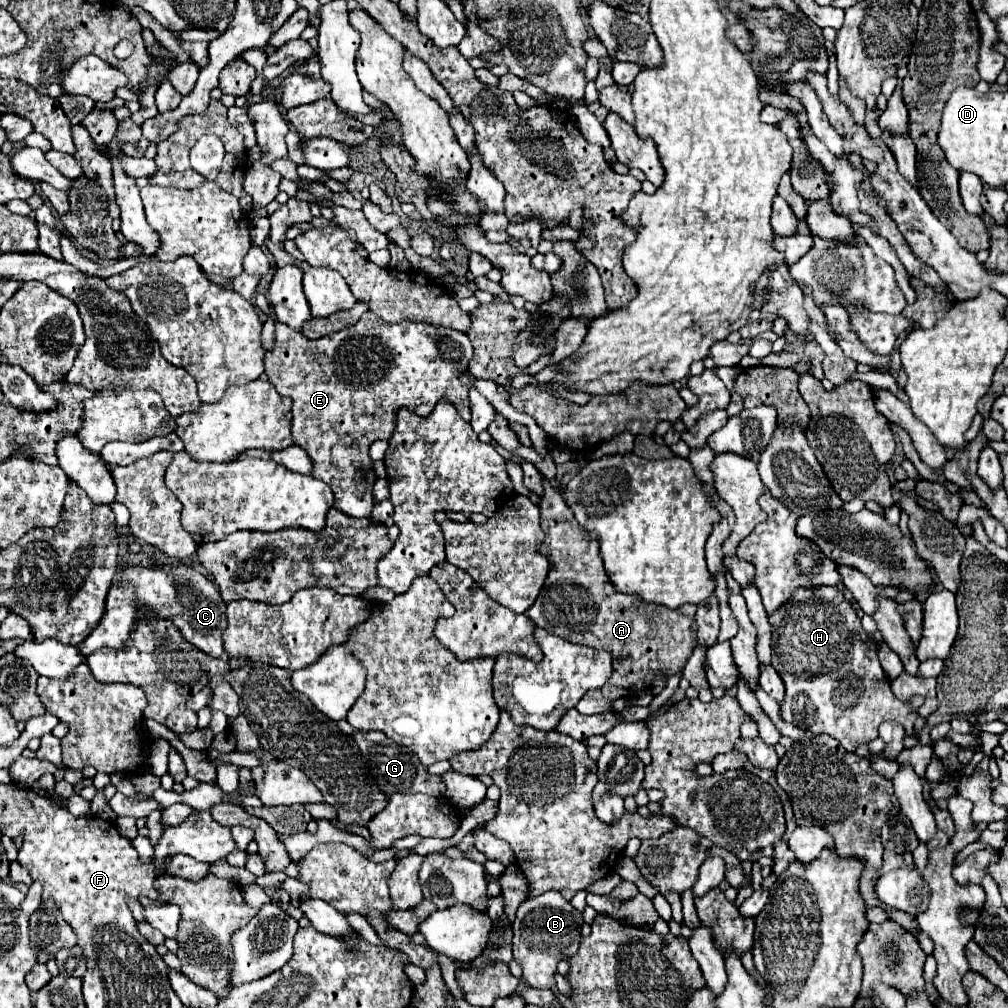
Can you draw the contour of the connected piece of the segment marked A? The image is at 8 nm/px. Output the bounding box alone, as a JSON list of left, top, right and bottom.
[526,480,696,714]

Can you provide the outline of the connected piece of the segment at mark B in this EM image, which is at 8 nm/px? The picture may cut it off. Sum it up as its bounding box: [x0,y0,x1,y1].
[511,890,584,996]

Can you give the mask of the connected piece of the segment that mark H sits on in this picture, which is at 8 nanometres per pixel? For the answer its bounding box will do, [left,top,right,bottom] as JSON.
[770,586,918,752]

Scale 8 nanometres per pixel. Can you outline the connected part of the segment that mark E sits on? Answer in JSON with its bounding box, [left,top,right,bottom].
[264,312,474,518]

